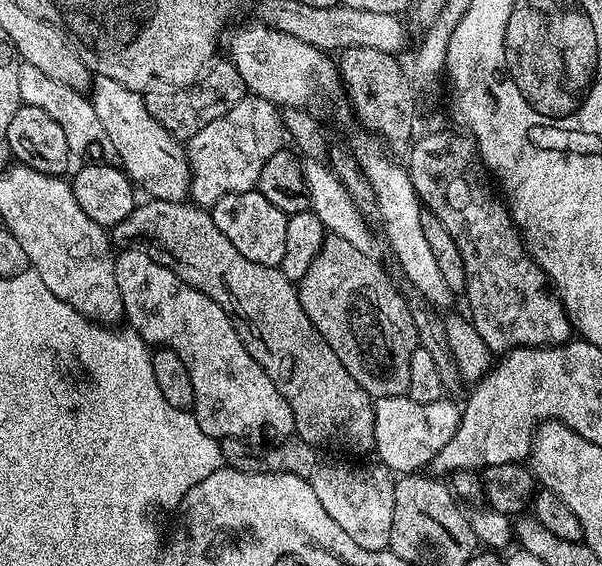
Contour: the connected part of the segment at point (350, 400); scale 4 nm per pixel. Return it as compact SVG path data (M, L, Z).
M146 200L146 203L135 205L134 210L120 224L116 224L109 231L110 241L115 247L122 248L127 244L137 244L147 254L151 254L154 259L161 264L167 266L176 276L180 276L180 280L184 280L192 288L196 288L200 292L204 292L204 296L208 296L212 300L216 300L216 304L220 304L220 308L224 308L224 312L232 320L232 324L236 328L236 332L240 336L240 340L244 344L244 348L248 348L248 352L252 356L252 360L256 360L256 364L260 364L260 368L264 368L264 372L268 372L268 376L272 380L272 384L276 384L276 388L284 396L284 400L288 400L288 404L292 408L294 416L294 428L297 437L311 444L319 444L330 446L333 442L339 442L346 450L367 450L369 451L374 444L374 404L369 394L364 388L360 388L360 384L349 374L344 368L344 364L340 364L338 357L332 352L332 348L328 348L326 343L313 333L308 316L304 312L304 308L298 299L298 291L295 283L290 282L284 276L284 272L277 266L265 266L264 264L256 264L252 260L248 260L248 256L240 256L240 252L236 252L236 248L232 244L232 240L228 240L228 236L224 236L220 232L220 228L216 228L213 213L209 209L203 208L195 204L187 204L185 201L180 202L159 202L155 200Z

